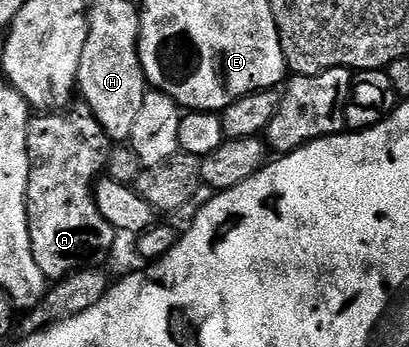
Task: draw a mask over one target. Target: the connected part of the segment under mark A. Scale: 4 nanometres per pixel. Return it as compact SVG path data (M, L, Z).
M86 106L32 115L27 124L27 153L29 154L29 186L27 187L27 221L33 258L47 275L48 281L58 282L75 272L99 270L115 244L117 233L101 214L95 201L95 182L107 170L113 141L107 137L101 122Z

